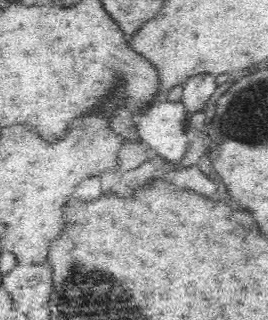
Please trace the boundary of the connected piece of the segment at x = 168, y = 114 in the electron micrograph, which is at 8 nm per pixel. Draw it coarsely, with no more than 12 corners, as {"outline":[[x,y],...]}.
{"outline":[[182,97],[156,99],[136,123],[161,163],[178,167],[189,146]]}

